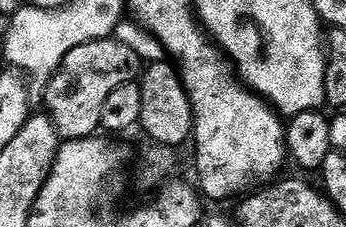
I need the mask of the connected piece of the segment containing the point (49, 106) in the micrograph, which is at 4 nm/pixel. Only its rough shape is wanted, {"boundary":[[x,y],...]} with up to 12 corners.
{"boundary":[[113,36],[79,44],[43,86],[62,139],[94,137],[141,58]]}

